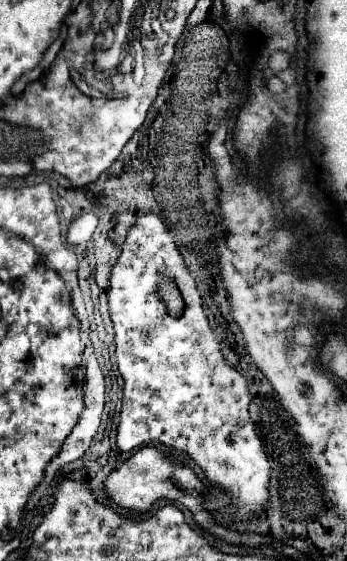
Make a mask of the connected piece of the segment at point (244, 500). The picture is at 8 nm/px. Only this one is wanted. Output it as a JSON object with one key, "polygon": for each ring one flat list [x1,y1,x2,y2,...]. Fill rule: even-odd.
{"polygon":[[155,213,141,215,131,227,129,237,123,245,123,253,111,271,111,289,107,295,115,330,115,356,124,380,121,423,117,427,119,451,133,451,133,445,151,443,163,443,185,451,203,469,211,483,223,487,219,505,223,505,227,511,231,509,243,519,255,517,255,513,263,513,269,499,269,461,249,415,247,383,241,373,237,373,233,367,227,367,219,343,215,341,215,335,201,309,201,297,195,289,195,281,183,263,173,235,165,229,165,223],[161,277,175,281,185,301,185,311,177,319,169,317,167,307,157,293]]}

